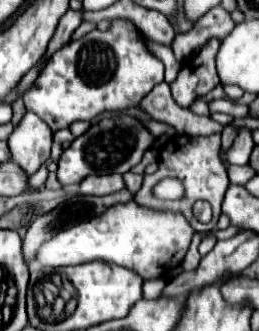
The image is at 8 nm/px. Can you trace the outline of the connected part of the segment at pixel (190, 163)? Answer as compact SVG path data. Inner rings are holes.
M181 134L181 136L171 136L167 140L167 144L161 148L159 152L159 170L151 176L145 176L143 178L143 186L141 190L135 194L135 202L145 206L145 208L157 208L157 210L171 210L173 212L181 212L187 222L193 226L195 232L209 232L217 226L217 220L221 216L221 202L223 202L223 196L225 196L225 190L229 186L229 178L227 178L227 166L223 164L221 160L221 136L213 134L213 136L187 136L187 134ZM165 176L173 176L173 178L179 178L185 186L185 198L179 200L179 202L159 202L153 198L151 190L153 186L165 178ZM197 200L207 200L213 208L213 218L209 224L201 224L199 220L193 218L191 214L191 208Z

